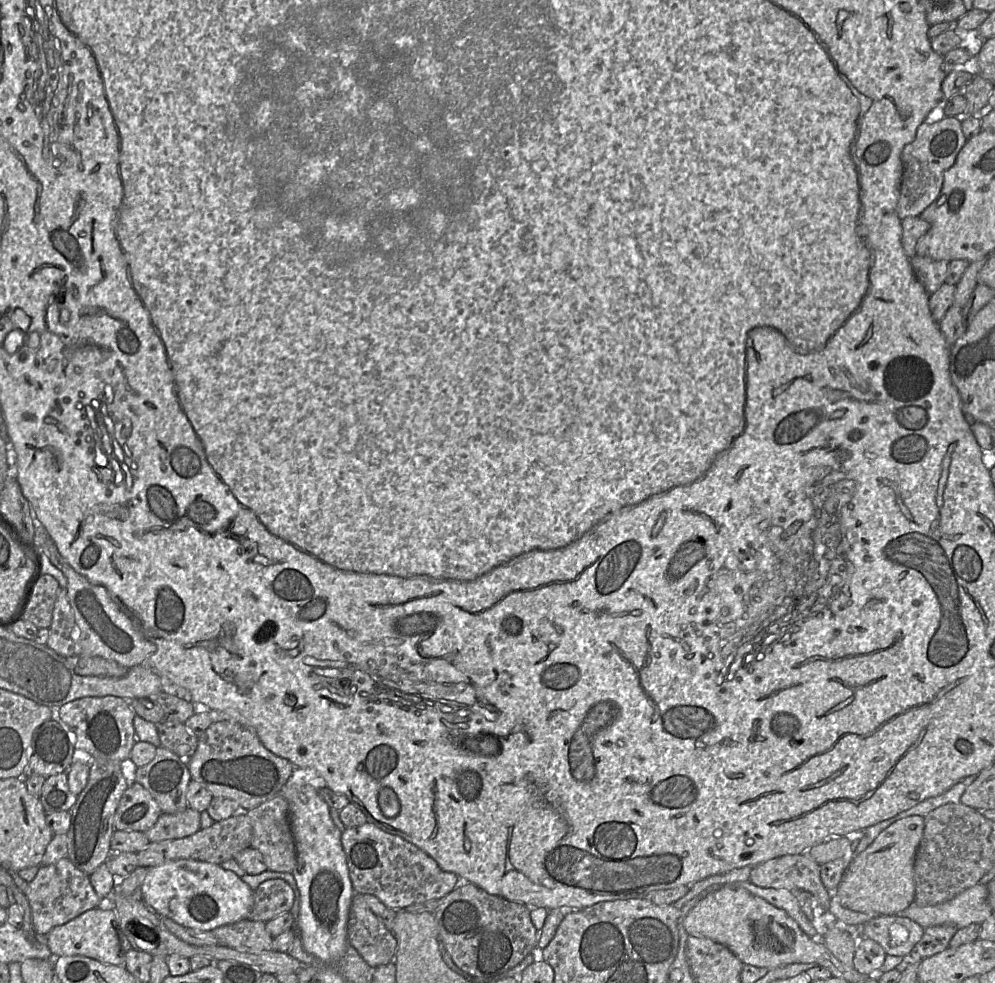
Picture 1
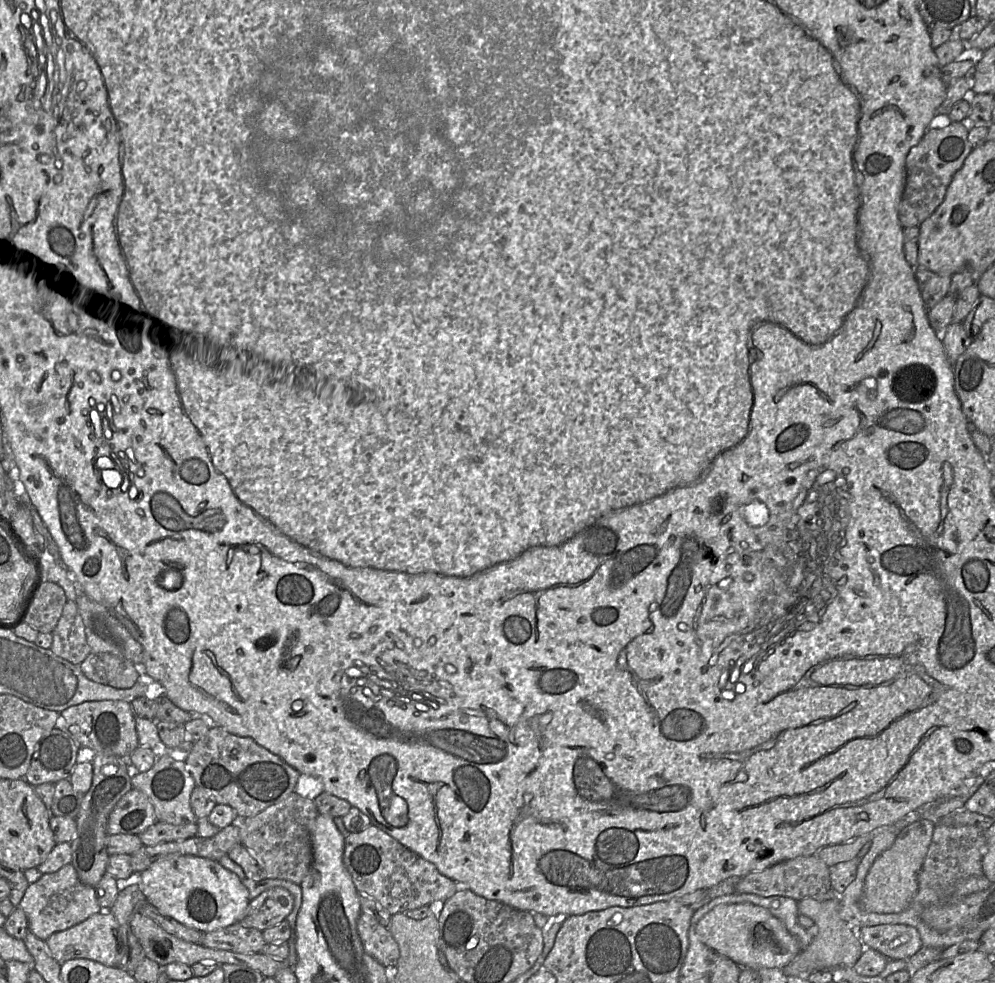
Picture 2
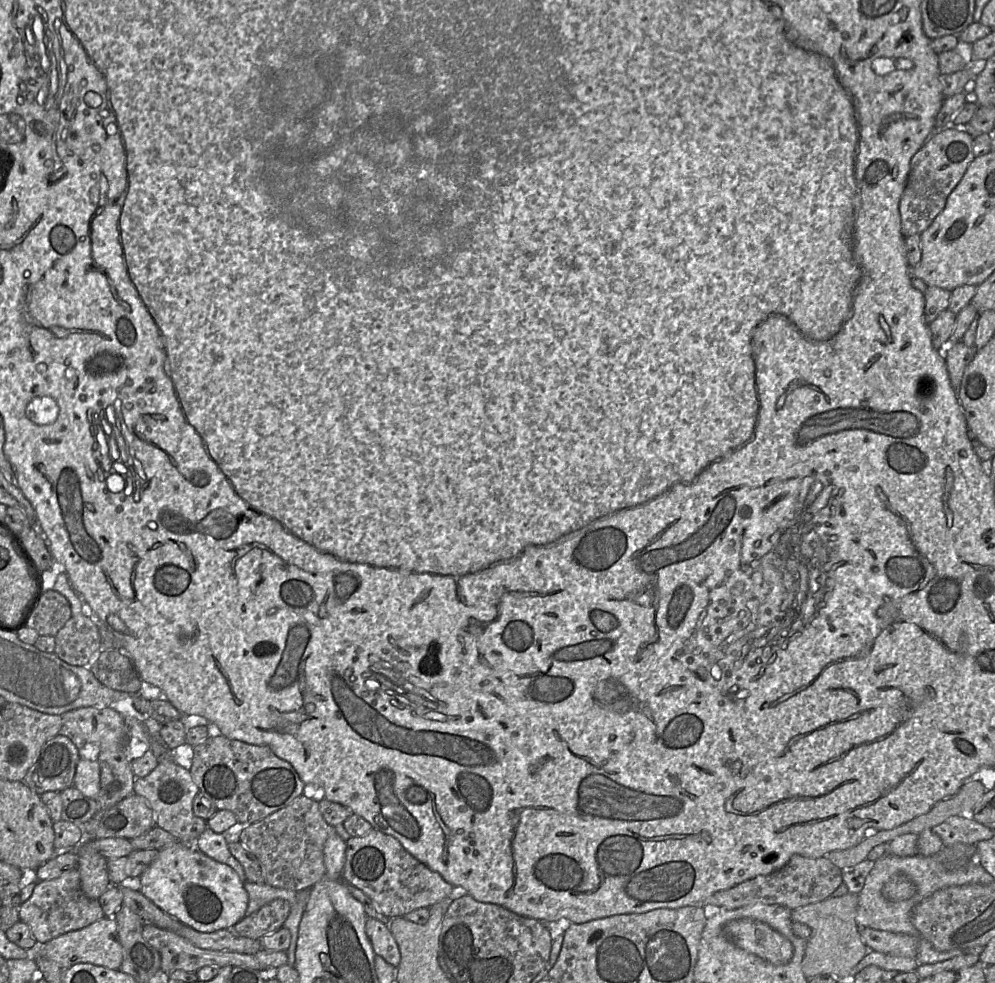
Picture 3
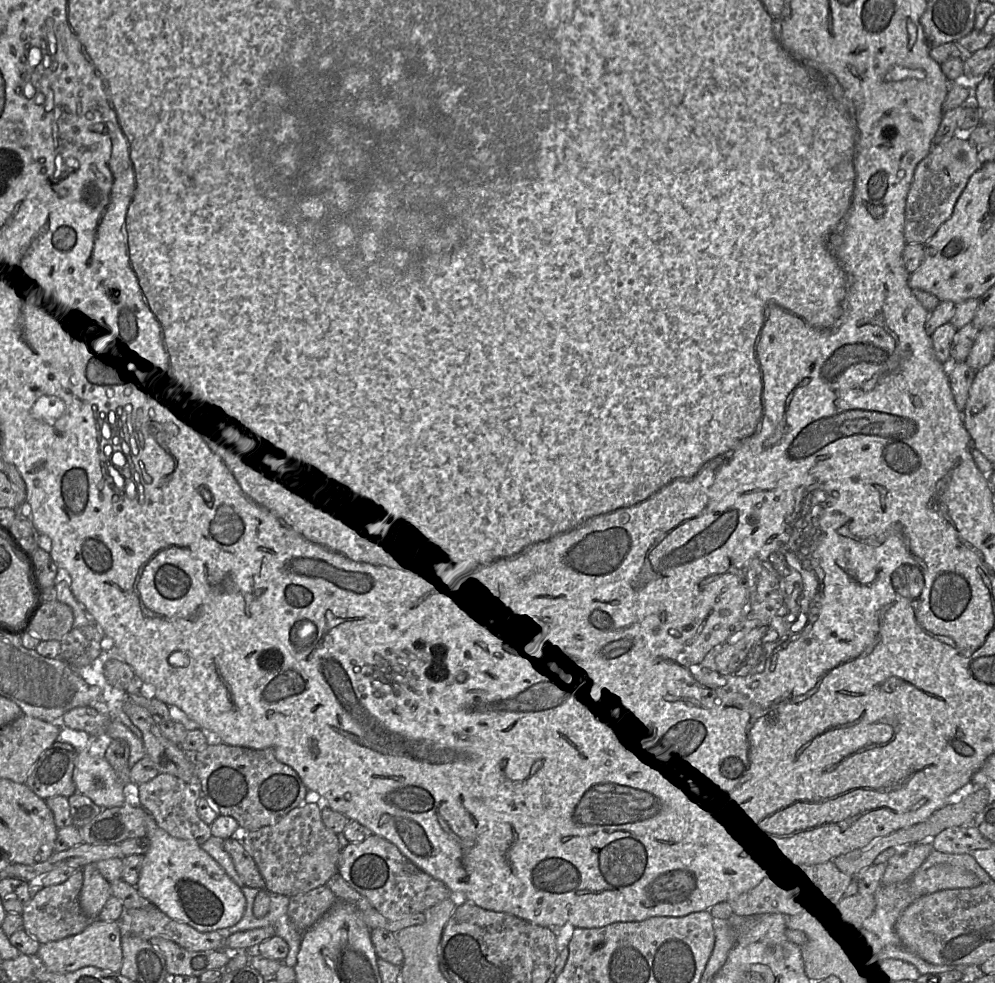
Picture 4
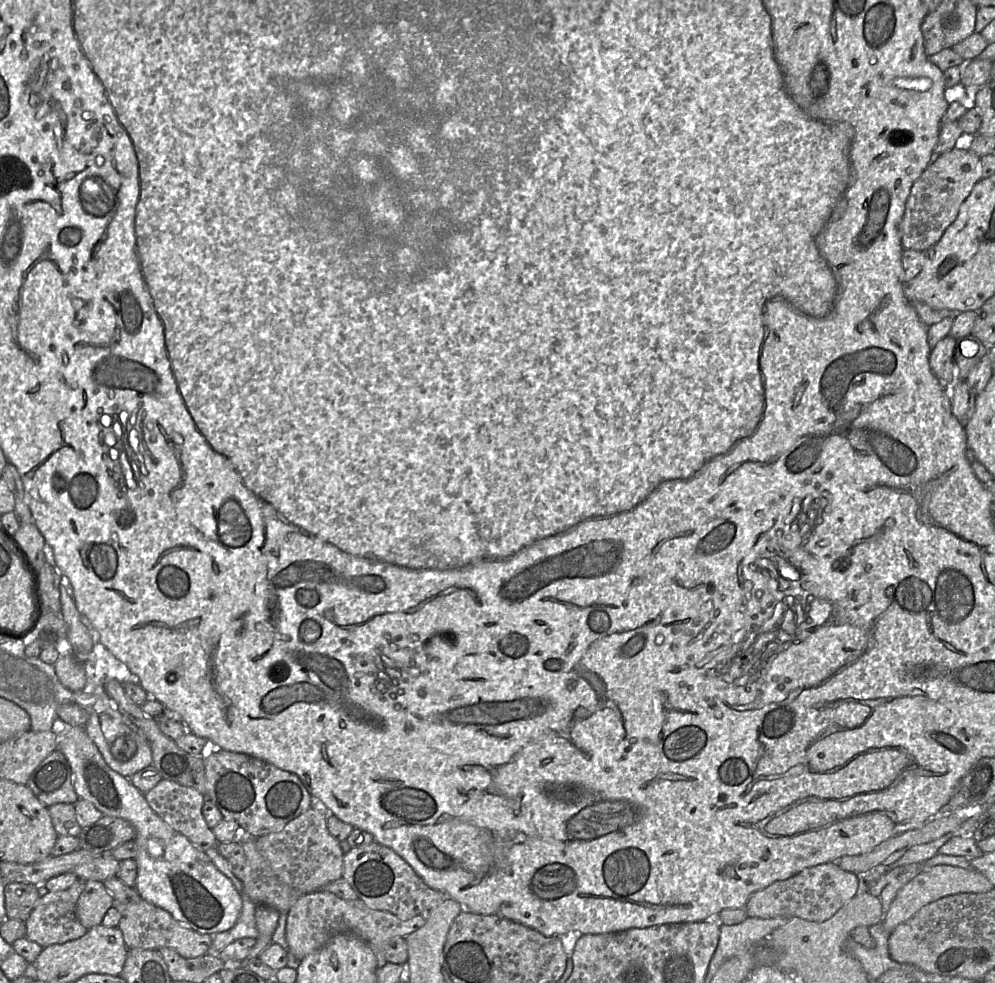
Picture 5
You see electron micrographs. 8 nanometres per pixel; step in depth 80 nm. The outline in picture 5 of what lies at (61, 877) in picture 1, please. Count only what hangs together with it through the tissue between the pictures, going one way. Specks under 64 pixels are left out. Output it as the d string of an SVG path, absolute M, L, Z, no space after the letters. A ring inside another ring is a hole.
M77 879L70 888L56 892L47 891L43 887L40 899L25 921L26 938L44 948L82 937L87 932L87 929L79 922L76 916L76 903L83 891L84 883L85 881Z

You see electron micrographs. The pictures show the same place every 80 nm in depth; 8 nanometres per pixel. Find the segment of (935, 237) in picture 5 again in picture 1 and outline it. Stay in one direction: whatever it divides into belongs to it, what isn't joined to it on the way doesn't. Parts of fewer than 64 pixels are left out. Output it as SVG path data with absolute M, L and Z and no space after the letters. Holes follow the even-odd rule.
M948 117L934 122L923 122L916 132L915 139L903 148L903 164L900 197L897 206L899 219L920 216L940 195L944 173L954 165L957 156L966 143L961 127L961 117Z

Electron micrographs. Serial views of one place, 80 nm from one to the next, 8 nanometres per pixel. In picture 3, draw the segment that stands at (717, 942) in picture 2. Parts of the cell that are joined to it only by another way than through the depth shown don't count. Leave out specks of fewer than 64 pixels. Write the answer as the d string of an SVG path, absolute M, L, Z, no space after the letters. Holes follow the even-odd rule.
M730 920L724 924L723 931L737 947L771 964L784 965L793 957L791 941L764 922Z

